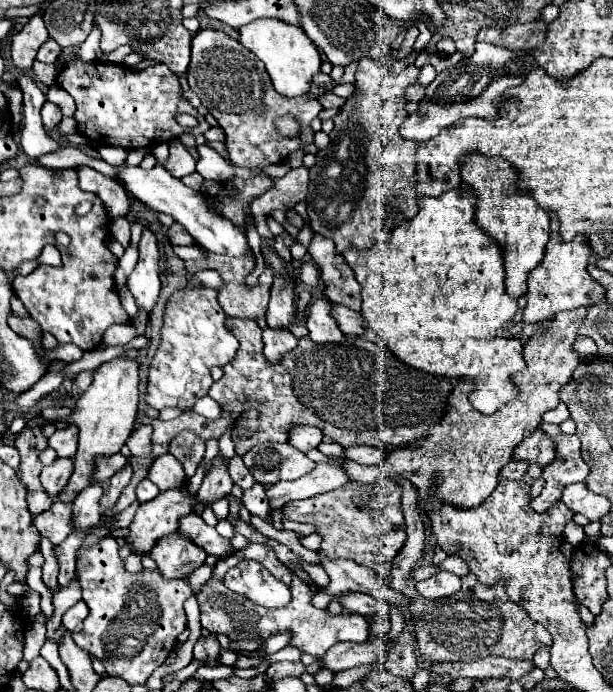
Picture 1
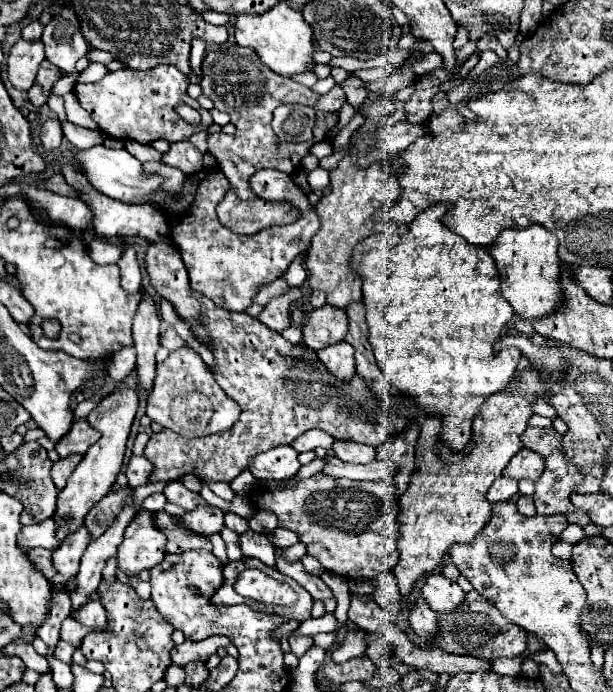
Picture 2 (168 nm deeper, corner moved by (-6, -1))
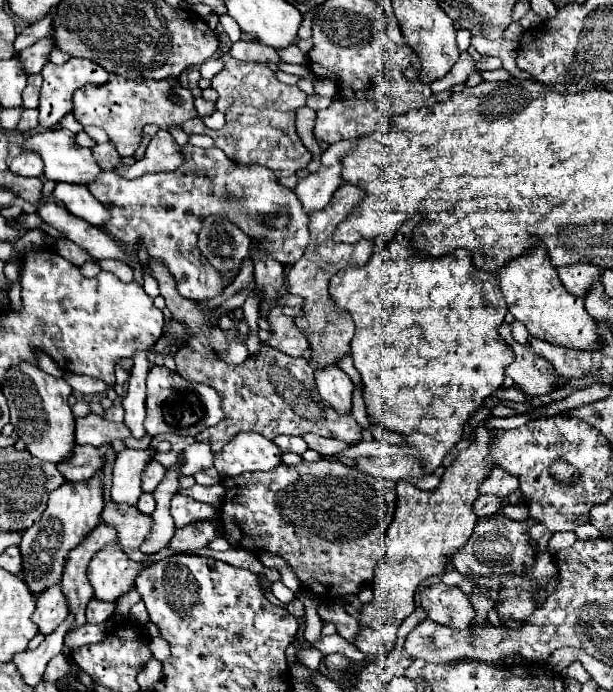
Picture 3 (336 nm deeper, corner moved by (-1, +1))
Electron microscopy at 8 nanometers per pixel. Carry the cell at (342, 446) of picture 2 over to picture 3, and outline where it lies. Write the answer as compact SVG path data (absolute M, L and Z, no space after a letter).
M303 435L303 439L307 441L307 447L317 451L319 455L339 455L341 451L345 451L349 445L339 441L339 439L327 439L327 437L319 437L319 435Z

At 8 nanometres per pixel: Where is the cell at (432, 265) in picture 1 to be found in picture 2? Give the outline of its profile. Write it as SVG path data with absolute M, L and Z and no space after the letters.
M444 203L432 205L426 211L422 211L410 223L410 231L406 235L392 235L392 237L387 237L383 234L371 235L358 244L352 259L354 259L356 271L360 269L358 273L362 275L362 295L364 295L364 303L366 303L366 321L368 321L368 327L370 327L368 341L370 341L370 345L374 349L374 355L376 355L376 361L378 361L382 373L390 379L394 391L404 391L404 395L412 395L416 399L416 403L420 403L420 407L424 407L426 413L438 413L438 415L442 415L442 419L444 419L442 421L442 439L444 439L444 443L450 449L454 449L454 451L462 451L466 447L466 443L470 441L472 421L478 415L480 407L486 403L486 399L492 393L502 391L508 385L508 381L512 379L512 375L514 375L514 371L518 367L518 361L520 361L522 353L516 347L500 349L500 351L496 349L496 341L500 339L500 331L514 317L514 309L502 297L502 291L500 291L500 275L498 275L498 269L496 269L494 259L490 257L488 249L476 247L476 245L470 245L470 243L464 243L464 239L460 239L460 235L452 233L442 223L444 213L446 213L446 205Z

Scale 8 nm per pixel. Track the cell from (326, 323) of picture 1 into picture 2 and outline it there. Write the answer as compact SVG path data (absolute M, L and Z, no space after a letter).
M346 341L332 343L318 351L318 359L342 381L348 381L356 367L354 367L354 347Z

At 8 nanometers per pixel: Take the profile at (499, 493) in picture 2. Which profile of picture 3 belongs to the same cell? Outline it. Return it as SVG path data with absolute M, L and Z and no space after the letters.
M479 495L479 499L473 505L473 511L477 517L491 517L501 509L501 501L499 497L491 497L491 495Z

